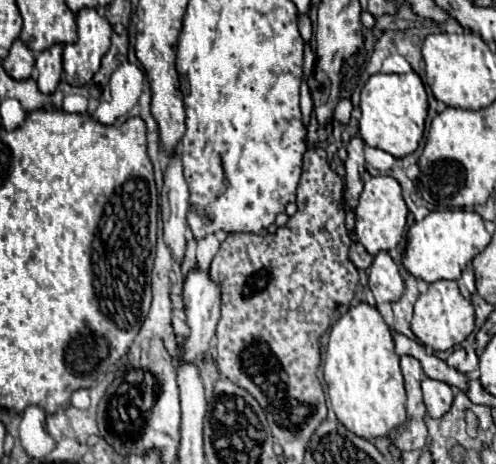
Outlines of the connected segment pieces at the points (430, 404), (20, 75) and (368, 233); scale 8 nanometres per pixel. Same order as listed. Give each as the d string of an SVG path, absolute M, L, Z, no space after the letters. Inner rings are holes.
M426 377L422 381L422 393L424 393L424 403L430 417L442 417L452 407L454 395L448 383Z
M16 39L8 57L4 59L2 67L12 79L18 79L18 81L28 79L32 73L32 67L34 67L34 53L20 39Z
M390 175L370 177L364 183L364 191L362 191L360 203L356 207L358 243L362 243L372 257L378 251L394 249L400 243L400 239L402 239L402 231L406 227L406 215L408 215L408 209L406 209L406 203L402 199L400 183L394 177L390 177Z

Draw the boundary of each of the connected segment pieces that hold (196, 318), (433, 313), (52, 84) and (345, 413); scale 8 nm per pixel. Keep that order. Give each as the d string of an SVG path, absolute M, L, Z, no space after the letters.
M194 267L188 277L184 279L184 305L186 305L186 321L188 321L188 327L190 327L190 333L186 337L186 343L184 343L184 357L192 363L198 361L198 357L202 353L208 353L210 349L210 341L214 337L214 331L216 331L216 323L220 319L220 283L218 281L212 281L210 273L200 269L200 267Z
M434 281L428 285L428 291L422 293L414 303L412 331L426 347L434 351L446 351L462 343L474 331L474 307L458 291L456 281Z
M54 45L36 57L36 69L40 71L38 89L46 95L54 93L62 79L62 45Z
M368 303L348 309L330 329L328 355L324 359L324 381L338 421L358 437L388 437L406 421L404 379L394 351L392 331L380 311Z

